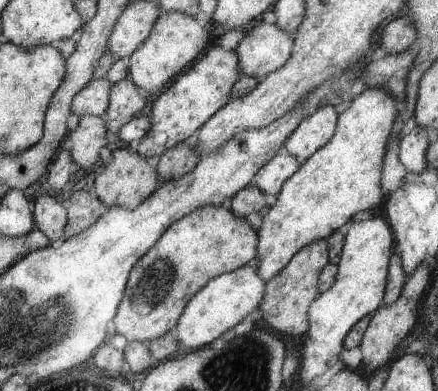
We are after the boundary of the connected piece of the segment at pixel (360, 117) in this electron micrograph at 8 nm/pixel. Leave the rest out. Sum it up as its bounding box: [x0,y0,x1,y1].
[258,88,398,282]

